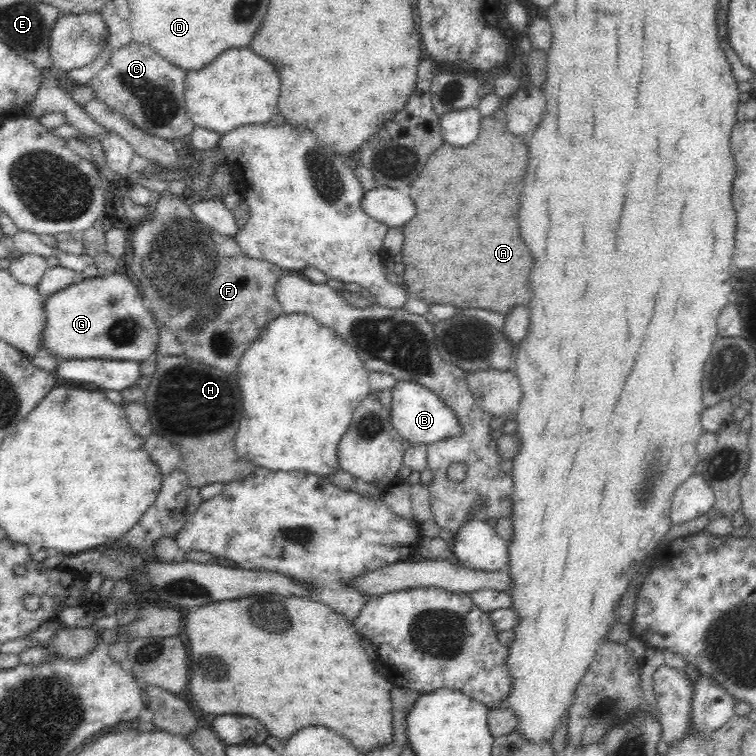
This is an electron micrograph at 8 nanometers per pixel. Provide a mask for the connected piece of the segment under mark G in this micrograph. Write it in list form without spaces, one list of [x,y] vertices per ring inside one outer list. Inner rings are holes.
[[[124,269],[122,272],[106,278],[88,278],[48,295],[43,302],[45,310],[44,328],[40,333],[41,348],[57,360],[88,360],[103,358],[106,360],[133,360],[141,362],[154,355],[158,346],[158,331],[150,313],[142,305],[142,296],[137,283]]]

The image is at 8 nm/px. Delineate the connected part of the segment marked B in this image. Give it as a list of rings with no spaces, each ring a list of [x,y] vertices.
[[[397,381],[391,389],[392,399],[390,422],[404,441],[430,445],[441,438],[459,435],[461,428],[457,425],[455,414],[440,400],[437,394],[421,384],[410,381]]]

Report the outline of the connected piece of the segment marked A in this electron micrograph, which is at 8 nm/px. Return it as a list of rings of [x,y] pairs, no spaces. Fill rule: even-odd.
[[[500,110],[489,116],[484,116],[480,119],[480,132],[478,132],[478,138],[470,144],[470,162],[468,160],[460,160],[464,154],[458,154],[454,152],[454,146],[448,145],[444,142],[443,146],[437,148],[436,151],[432,151],[427,158],[427,163],[420,171],[420,174],[410,183],[410,196],[416,204],[416,216],[402,227],[404,235],[403,247],[400,252],[400,262],[405,266],[405,273],[402,278],[403,284],[408,287],[408,290],[412,292],[413,296],[426,300],[428,304],[452,304],[456,308],[484,308],[484,310],[492,310],[492,312],[508,312],[514,304],[526,304],[528,298],[532,296],[530,294],[530,282],[528,282],[528,274],[532,270],[532,256],[530,256],[530,250],[528,246],[524,244],[522,236],[520,236],[520,230],[518,230],[518,208],[520,208],[520,192],[522,192],[522,180],[524,180],[524,174],[526,174],[526,168],[528,168],[528,148],[526,148],[526,142],[524,138],[518,138],[518,136],[510,136],[506,132],[507,114],[505,110]],[[428,172],[446,172],[450,176],[450,172],[456,172],[454,176],[456,178],[434,178],[434,176],[440,176],[440,174],[432,174],[428,176]]]

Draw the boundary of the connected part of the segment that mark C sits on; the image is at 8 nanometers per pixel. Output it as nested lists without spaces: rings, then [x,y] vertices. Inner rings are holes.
[[[132,41],[112,54],[106,67],[89,83],[89,90],[94,90],[95,98],[108,105],[108,109],[125,116],[145,134],[187,143],[195,125],[185,106],[185,78],[186,70],[172,66],[150,47]]]

